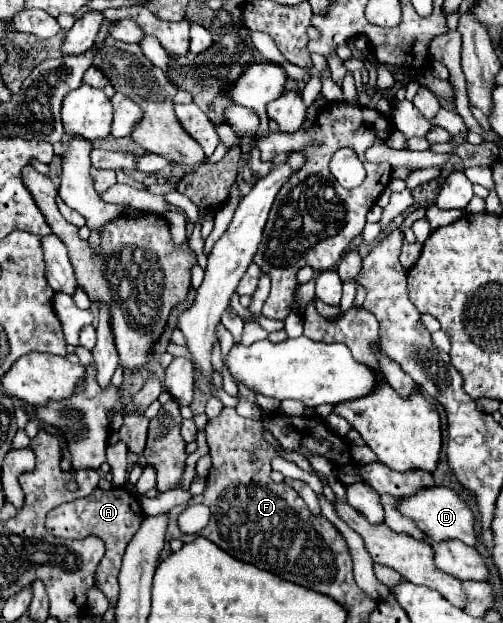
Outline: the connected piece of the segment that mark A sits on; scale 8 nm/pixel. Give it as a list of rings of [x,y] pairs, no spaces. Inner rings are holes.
[[[96,488],[90,496],[86,498],[76,498],[74,502],[60,504],[52,512],[48,512],[46,517],[46,529],[48,534],[63,538],[72,539],[76,533],[76,539],[83,539],[90,536],[98,536],[106,542],[106,554],[96,570],[96,586],[102,586],[102,592],[110,598],[112,604],[116,604],[118,598],[118,572],[122,564],[124,550],[132,536],[138,532],[140,522],[142,522],[142,512],[140,504],[134,498],[134,508],[132,508],[132,496],[126,488],[112,488],[108,492]]]

